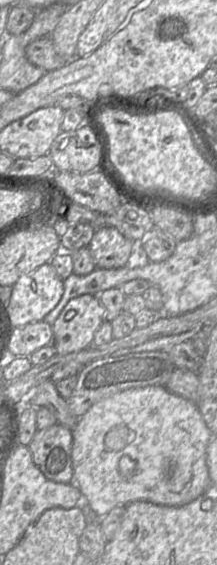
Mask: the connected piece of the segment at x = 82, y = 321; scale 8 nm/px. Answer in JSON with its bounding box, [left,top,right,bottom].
[52,294,105,355]

